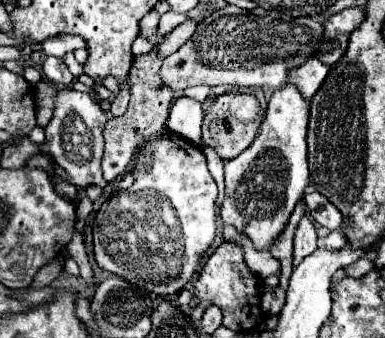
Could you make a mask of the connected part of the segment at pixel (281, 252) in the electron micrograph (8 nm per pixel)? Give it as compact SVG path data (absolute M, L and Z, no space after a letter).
M300 199L298 205L296 205L296 209L292 211L292 215L290 215L290 219L288 219L284 231L282 231L282 233L276 237L276 241L270 245L270 253L272 253L274 259L282 261L282 259L292 257L292 239L294 239L294 233L296 233L296 229L298 229L298 223L300 223L304 211L306 211L306 207L304 207L304 203L302 203L302 199Z

